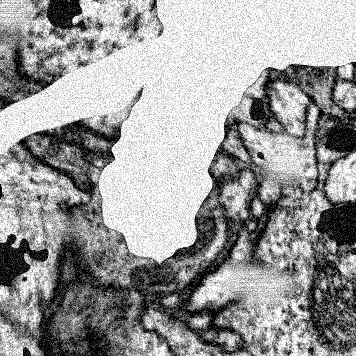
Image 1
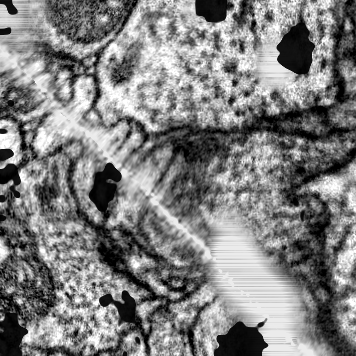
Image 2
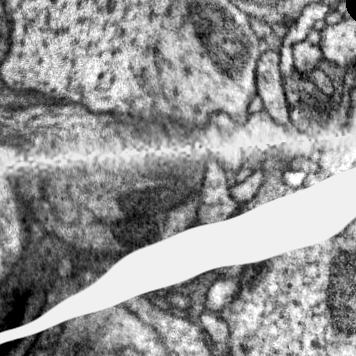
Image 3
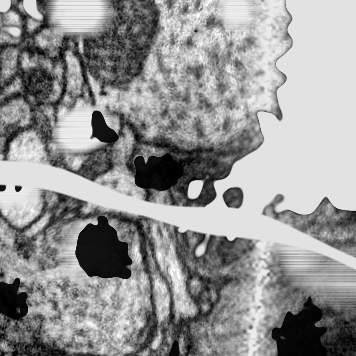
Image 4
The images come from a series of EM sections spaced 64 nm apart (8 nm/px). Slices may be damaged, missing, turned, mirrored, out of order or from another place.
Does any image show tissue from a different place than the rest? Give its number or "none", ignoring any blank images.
none

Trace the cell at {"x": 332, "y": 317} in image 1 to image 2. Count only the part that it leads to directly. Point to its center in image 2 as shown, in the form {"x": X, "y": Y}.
{"x": 56, "y": 274}

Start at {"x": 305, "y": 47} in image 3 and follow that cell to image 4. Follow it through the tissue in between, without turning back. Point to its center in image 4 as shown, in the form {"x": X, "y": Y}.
{"x": 49, "y": 41}

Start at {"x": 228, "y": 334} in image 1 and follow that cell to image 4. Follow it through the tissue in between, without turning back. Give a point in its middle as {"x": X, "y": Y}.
{"x": 161, "y": 298}

